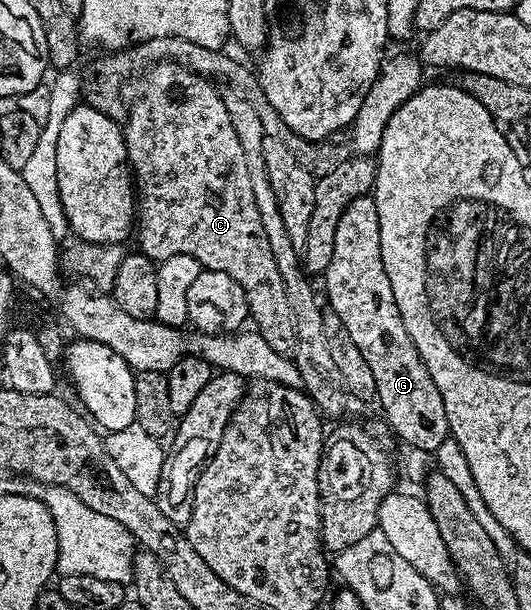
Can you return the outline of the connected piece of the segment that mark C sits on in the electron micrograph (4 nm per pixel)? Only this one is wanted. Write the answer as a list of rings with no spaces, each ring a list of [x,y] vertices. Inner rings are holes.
[[[164,61],[148,70],[141,85],[141,98],[128,106],[123,132],[135,178],[135,238],[141,244],[140,252],[154,263],[173,255],[189,255],[198,260],[202,269],[231,275],[247,295],[249,315],[261,337],[279,355],[292,358],[296,351],[295,319],[291,303],[287,303],[287,287],[283,287],[283,275],[275,267],[275,255],[271,255],[271,243],[267,243],[267,231],[263,231],[263,219],[259,219],[259,207],[255,207],[255,191],[251,191],[251,175],[247,175],[247,159],[243,159],[239,135],[231,127],[224,96],[217,94],[213,85],[216,84],[212,80],[174,61]]]

